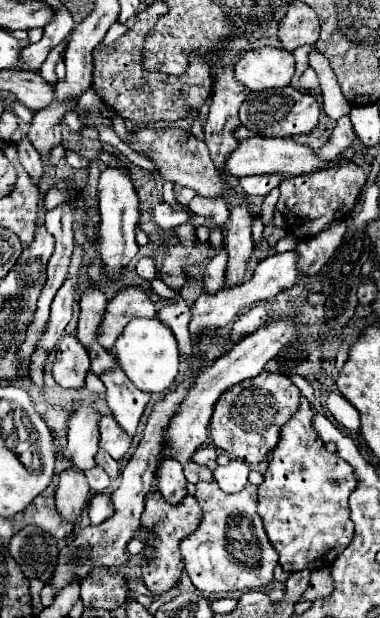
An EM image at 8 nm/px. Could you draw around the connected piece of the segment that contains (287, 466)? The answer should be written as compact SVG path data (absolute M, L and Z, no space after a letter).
M301 398L299 412L281 428L279 444L275 446L271 454L269 468L265 472L263 484L258 489L257 512L265 524L267 538L275 546L279 554L279 562L283 570L289 574L301 572L301 570L319 570L325 566L331 566L335 558L349 546L349 540L353 540L355 526L349 514L349 494L353 492L353 486L357 486L357 476L353 474L353 468L341 460L341 456L327 452L323 440L313 430L313 412L309 408L309 400Z

